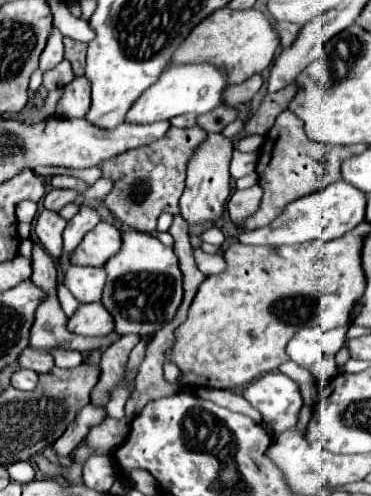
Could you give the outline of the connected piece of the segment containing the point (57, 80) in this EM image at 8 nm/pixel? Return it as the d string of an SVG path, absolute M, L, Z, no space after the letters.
M63 60L59 66L55 66L53 70L47 70L43 74L43 86L47 90L55 90L59 86L65 86L73 80L73 72L71 72L71 62L69 60Z

